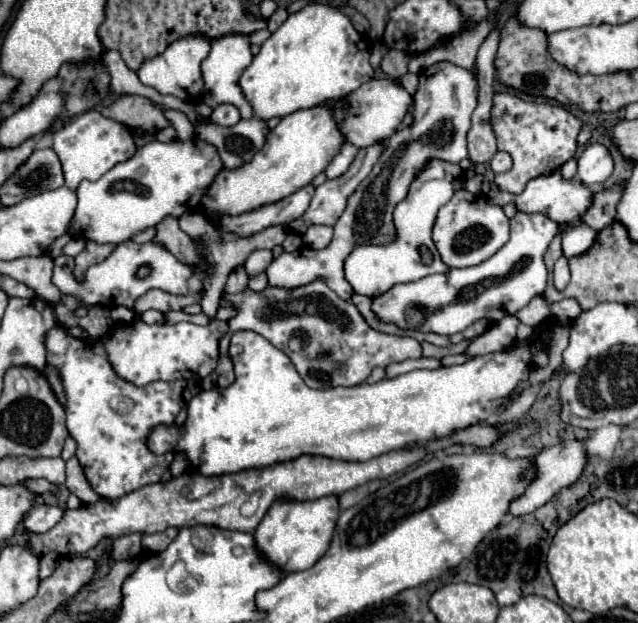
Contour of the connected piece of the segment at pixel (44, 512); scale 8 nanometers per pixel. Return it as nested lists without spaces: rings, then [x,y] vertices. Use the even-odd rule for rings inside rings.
[[[38,504],[34,506],[26,518],[24,518],[24,528],[28,532],[34,532],[34,534],[42,534],[42,532],[48,532],[54,524],[58,524],[58,520],[62,518],[62,508],[58,506],[48,506],[48,504]]]

